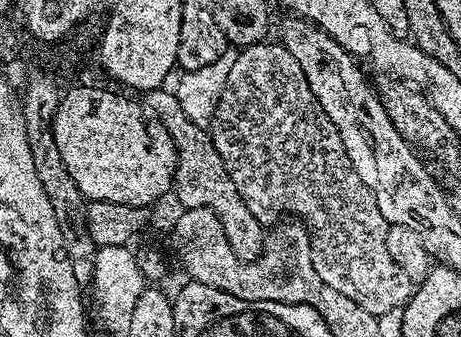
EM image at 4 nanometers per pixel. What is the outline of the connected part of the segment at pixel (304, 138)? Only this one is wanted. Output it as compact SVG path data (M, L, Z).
M263 40L237 51L232 69L224 80L208 133L216 152L220 152L220 160L232 184L259 223L272 226L283 216L293 216L305 224L311 236L313 267L328 288L354 300L360 308L377 318L405 307L414 285L408 274L392 260L386 247L391 225L376 204L371 190L352 168L339 129L313 95L303 68L286 46Z

